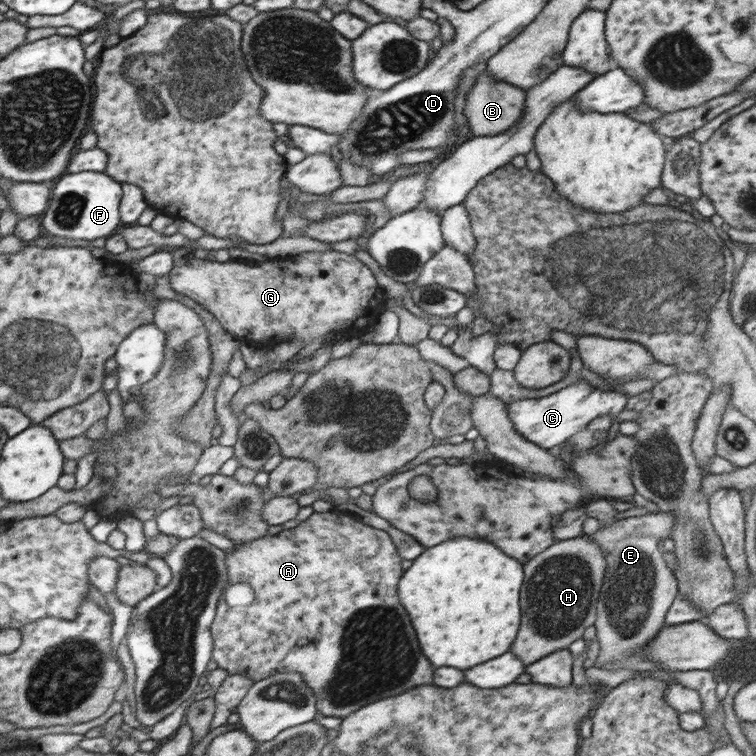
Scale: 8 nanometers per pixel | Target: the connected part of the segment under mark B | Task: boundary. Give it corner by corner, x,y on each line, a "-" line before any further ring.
487,71
481,72
470,88
465,93
463,116
474,136
492,136
503,132
513,127
513,123
517,123
517,119
521,119
524,114
526,92
506,82
497,82

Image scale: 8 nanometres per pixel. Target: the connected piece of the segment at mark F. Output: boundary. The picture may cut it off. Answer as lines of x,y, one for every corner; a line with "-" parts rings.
103,172
66,173
57,182
49,208
42,216
43,228
52,236
73,240
95,240
111,236
123,227
121,202
123,201
121,182

